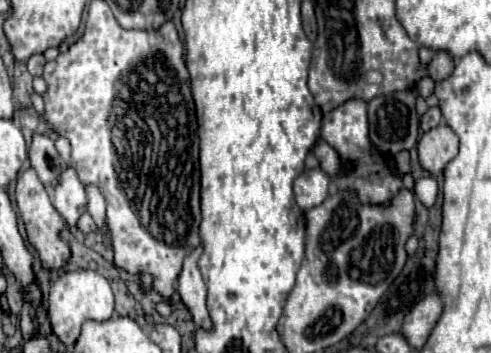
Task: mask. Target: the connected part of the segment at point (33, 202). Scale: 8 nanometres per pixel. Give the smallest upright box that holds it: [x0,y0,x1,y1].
[16,168,70,270]

